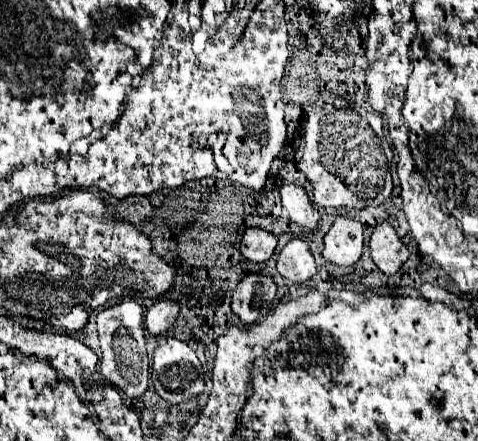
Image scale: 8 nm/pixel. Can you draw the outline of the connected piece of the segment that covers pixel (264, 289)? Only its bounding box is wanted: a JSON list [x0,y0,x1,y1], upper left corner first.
[232,273,276,325]

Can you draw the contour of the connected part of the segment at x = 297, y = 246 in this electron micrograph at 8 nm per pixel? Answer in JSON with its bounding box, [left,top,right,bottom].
[278,239,316,283]

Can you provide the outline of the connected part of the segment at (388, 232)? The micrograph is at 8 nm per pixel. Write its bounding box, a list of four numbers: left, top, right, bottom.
[370,223,410,277]

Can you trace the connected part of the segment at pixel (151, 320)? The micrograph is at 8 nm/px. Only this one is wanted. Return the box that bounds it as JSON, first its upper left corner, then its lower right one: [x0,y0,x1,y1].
[144,299,178,337]

